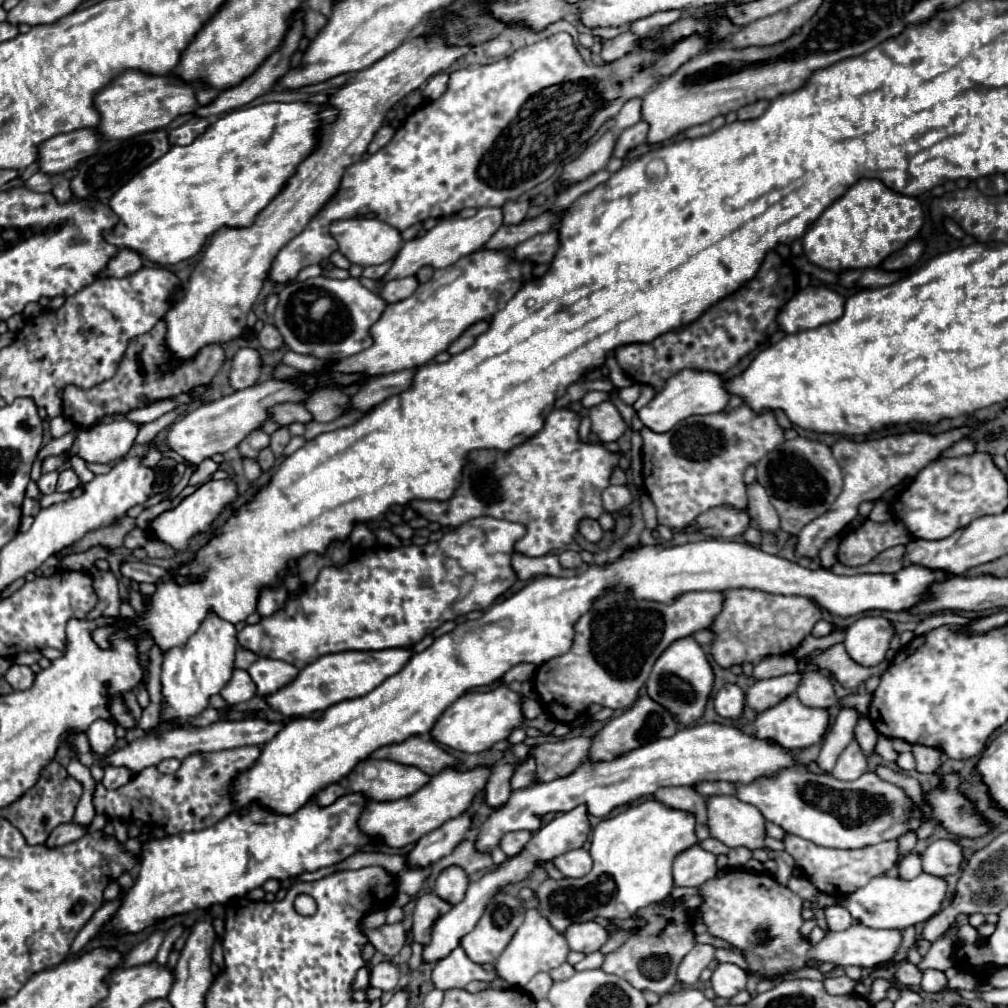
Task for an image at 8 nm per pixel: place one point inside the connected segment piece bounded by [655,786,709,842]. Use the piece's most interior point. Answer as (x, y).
(685, 798)

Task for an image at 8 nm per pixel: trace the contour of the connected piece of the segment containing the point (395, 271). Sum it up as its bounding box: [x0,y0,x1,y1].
[381,206,503,284]

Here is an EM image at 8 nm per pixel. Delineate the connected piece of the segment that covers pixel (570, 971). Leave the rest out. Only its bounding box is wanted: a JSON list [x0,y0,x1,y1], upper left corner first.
[551,964,575,982]

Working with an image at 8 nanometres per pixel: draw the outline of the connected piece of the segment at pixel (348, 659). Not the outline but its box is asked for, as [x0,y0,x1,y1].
[265,648,411,716]

